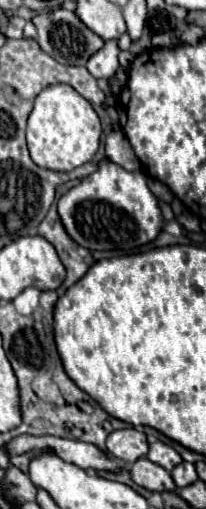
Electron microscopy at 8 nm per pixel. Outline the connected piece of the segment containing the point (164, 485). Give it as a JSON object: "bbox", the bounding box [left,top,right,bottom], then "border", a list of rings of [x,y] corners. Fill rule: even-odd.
{"bbox":[130,457,176,493],"border":[[[140,457],[138,461],[134,461],[130,465],[130,475],[132,475],[132,481],[136,485],[146,487],[148,491],[162,493],[162,491],[174,491],[176,489],[170,473],[164,467],[148,461],[146,457]]]}

